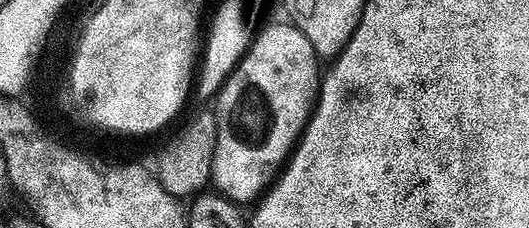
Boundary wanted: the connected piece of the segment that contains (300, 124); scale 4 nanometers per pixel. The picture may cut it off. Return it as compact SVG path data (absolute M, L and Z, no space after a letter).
M287 21L272 22L270 26L252 38L251 46L217 94L219 133L211 170L213 187L218 194L240 205L258 200L268 184L278 176L303 134L319 90L320 60L313 45L309 45L305 33Z

